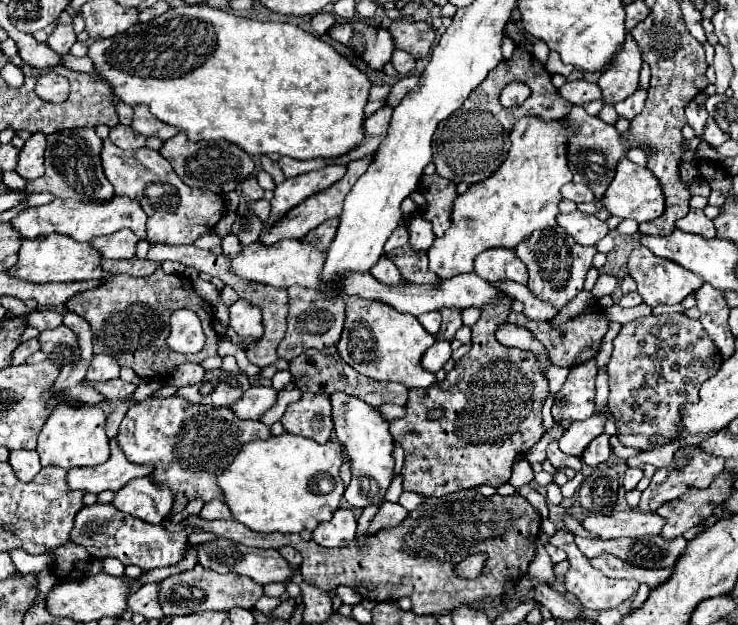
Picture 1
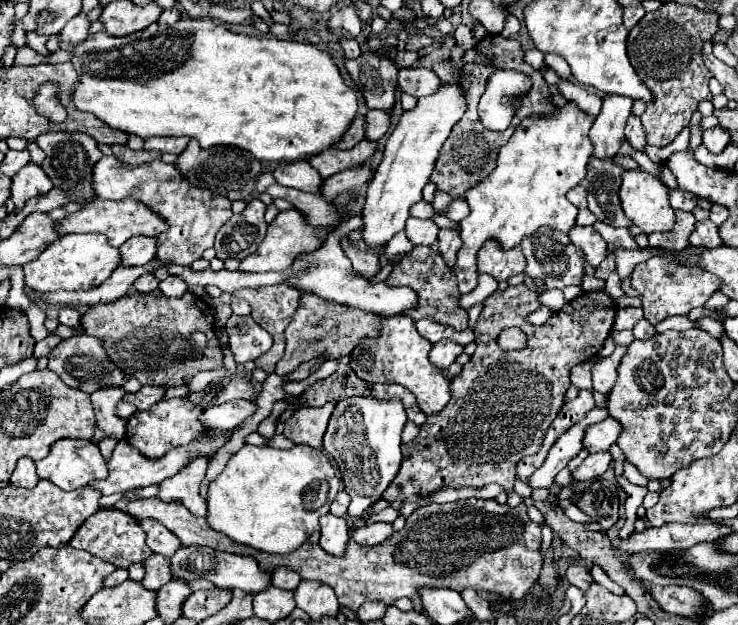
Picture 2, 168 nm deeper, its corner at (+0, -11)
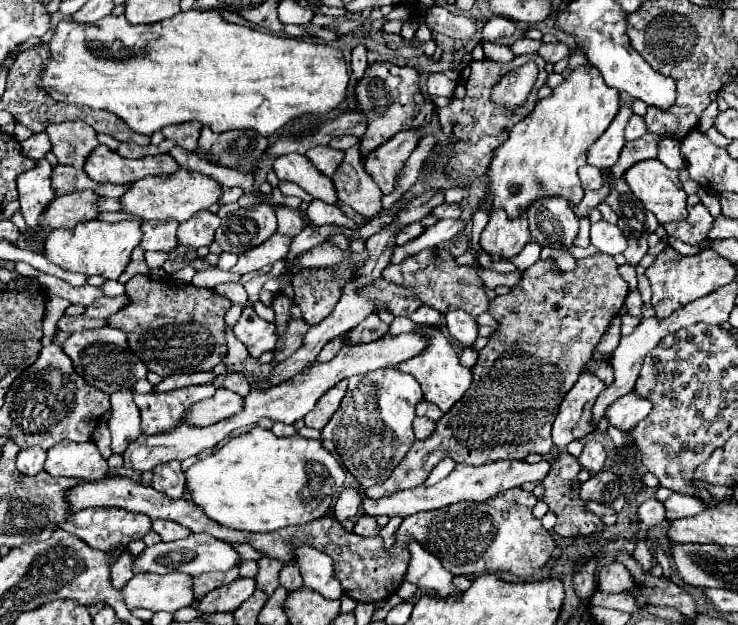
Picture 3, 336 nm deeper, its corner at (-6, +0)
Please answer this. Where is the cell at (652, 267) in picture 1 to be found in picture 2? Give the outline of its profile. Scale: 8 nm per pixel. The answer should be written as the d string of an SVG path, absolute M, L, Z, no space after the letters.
M653 257L635 267L631 275L631 285L641 293L641 309L645 313L645 319L651 325L657 325L665 317L687 315L691 309L705 305L707 299L721 287L721 279L717 279L709 271L701 271L701 267L689 267L677 261Z

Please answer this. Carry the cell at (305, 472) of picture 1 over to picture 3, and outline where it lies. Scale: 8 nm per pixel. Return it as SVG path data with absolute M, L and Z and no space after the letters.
M253 428L247 434L231 438L213 456L195 462L187 470L187 486L191 490L193 502L201 506L211 520L227 528L247 532L275 532L287 526L301 526L325 516L331 506L333 494L343 486L343 482L345 470L321 440L309 440L299 434L291 438L279 438L271 430L263 428Z

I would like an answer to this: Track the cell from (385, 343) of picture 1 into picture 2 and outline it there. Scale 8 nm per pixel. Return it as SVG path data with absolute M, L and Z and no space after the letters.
M397 315L397 317L383 319L381 327L383 327L381 337L365 339L359 347L353 349L353 353L351 353L353 359L351 359L349 367L357 375L361 375L363 381L369 381L369 383L399 383L399 385L407 387L417 397L417 403L419 403L419 407L425 415L433 415L437 411L443 411L445 405L451 399L451 395L449 395L451 379L447 379L441 369L431 365L429 351L431 351L433 345L417 333L413 319L407 317L407 315Z

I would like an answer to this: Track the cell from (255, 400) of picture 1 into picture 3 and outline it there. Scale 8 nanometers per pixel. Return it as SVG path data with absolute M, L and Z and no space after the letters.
M219 388L215 392L213 398L201 400L199 404L195 404L195 408L191 408L191 412L187 412L187 424L195 424L195 426L209 426L213 422L219 422L221 418L229 418L239 414L243 408L243 398L231 390Z

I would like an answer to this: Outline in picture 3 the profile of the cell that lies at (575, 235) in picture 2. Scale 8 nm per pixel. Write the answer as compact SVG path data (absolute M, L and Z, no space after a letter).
M599 220L599 222L591 224L591 244L597 246L601 252L609 254L609 256L625 252L623 232L617 226L607 224L605 220Z

